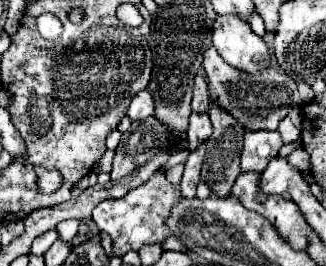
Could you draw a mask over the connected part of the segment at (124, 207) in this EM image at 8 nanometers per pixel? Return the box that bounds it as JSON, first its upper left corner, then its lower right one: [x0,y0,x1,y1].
[92,172,182,250]

